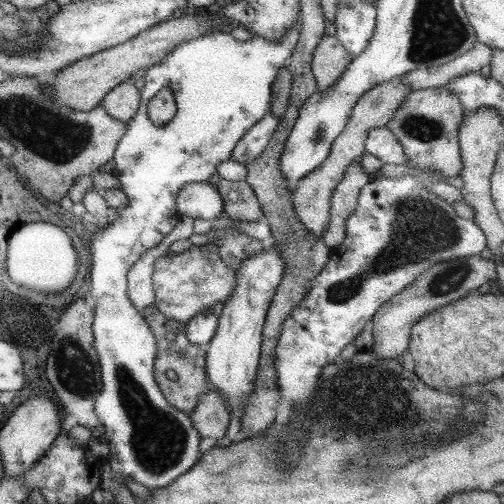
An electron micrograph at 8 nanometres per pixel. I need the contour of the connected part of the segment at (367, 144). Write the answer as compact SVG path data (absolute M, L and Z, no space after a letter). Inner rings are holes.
M386 126L371 129L363 145L364 153L376 156L382 164L404 164L403 149Z

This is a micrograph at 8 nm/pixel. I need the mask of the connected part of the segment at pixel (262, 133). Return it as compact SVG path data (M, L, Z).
M270 109L266 115L237 141L230 159L236 164L245 165L253 162L265 149L278 125L278 119L273 118Z

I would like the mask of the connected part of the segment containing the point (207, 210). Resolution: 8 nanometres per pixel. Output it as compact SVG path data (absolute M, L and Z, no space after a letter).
M191 182L183 185L176 194L173 209L177 216L213 222L223 214L223 203L215 186L209 182Z

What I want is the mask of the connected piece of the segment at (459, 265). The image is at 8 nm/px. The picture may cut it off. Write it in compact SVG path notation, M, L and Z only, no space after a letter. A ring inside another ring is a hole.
M479 254L434 264L430 269L424 270L423 274L419 274L407 288L392 296L388 302L384 302L383 306L377 309L371 319L372 345L368 350L379 358L398 359L408 347L411 327L419 322L420 318L441 306L463 298L470 291L476 292L481 284L495 279L496 264L493 260L483 259Z

